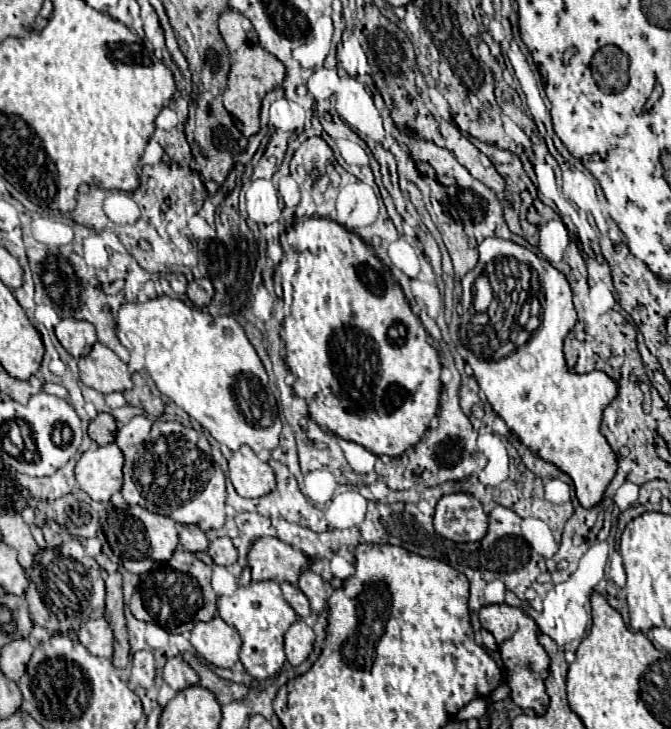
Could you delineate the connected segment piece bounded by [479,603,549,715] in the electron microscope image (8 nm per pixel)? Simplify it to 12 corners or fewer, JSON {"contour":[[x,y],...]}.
{"contour":[[485,605],[513,703],[543,713],[549,655],[519,607]]}

